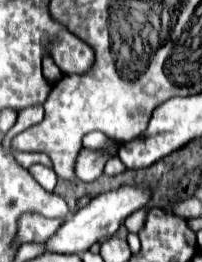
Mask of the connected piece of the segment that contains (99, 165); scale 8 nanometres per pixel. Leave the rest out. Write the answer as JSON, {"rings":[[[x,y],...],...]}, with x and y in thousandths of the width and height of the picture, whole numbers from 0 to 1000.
{"rings":[[[401,573],[391,603],[381,603],[381,679],[411,695],[460,695],[510,664],[510,634],[530,626],[550,595],[510,588],[500,573]]]}

